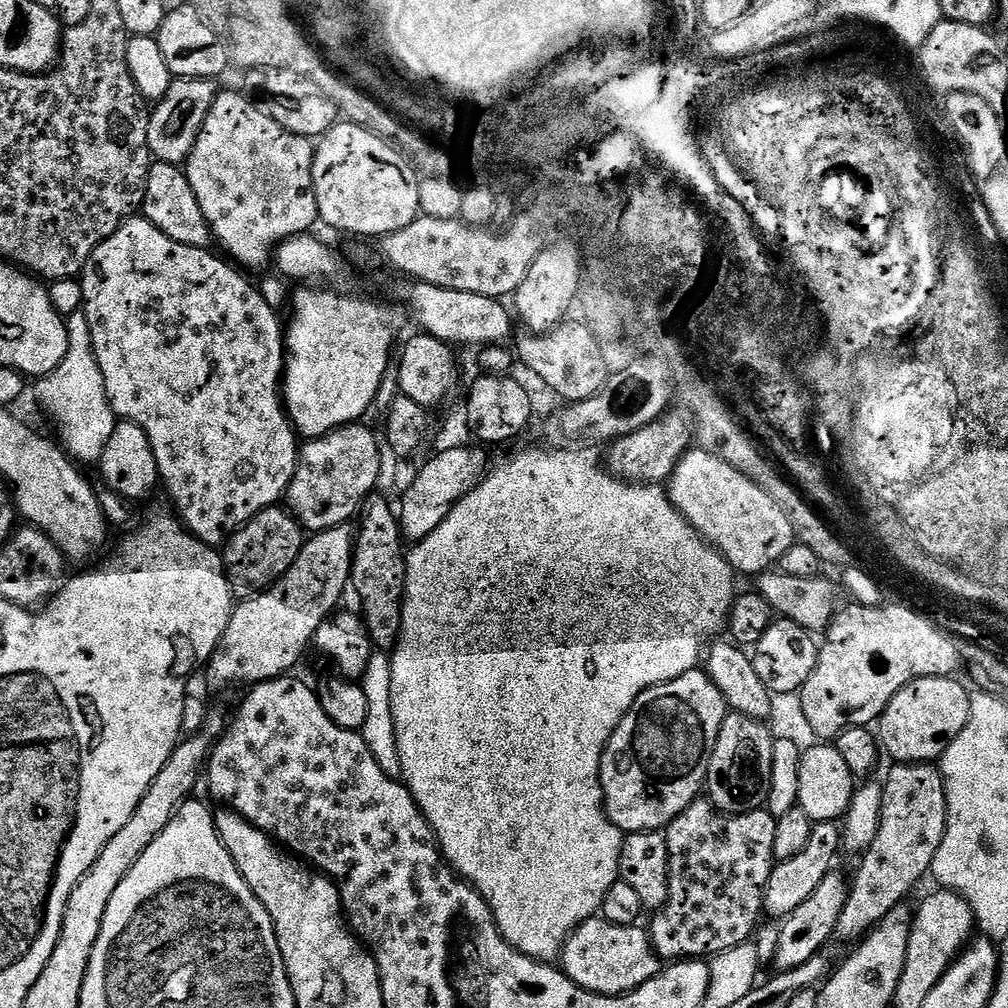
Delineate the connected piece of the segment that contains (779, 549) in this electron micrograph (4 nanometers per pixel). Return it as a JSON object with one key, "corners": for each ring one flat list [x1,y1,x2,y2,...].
{"corners":[[693,447,681,457,666,488,672,505,724,555,737,573,767,573,794,543,791,522,750,478,712,452]]}

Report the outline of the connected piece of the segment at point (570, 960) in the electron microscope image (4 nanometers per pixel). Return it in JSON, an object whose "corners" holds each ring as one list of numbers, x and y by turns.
{"corners":[[603,918,584,921,564,942,562,970,580,988,603,996,621,996,642,986,662,970,652,938,640,926,618,926]]}

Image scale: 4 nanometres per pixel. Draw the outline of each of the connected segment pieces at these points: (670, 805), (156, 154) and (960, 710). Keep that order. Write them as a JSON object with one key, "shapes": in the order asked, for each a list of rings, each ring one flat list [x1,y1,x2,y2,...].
{"shapes":[[[614,737,608,739,604,757,600,759,600,789,604,792,604,811,612,825,625,834,667,829,674,818,678,818,698,799,705,784,700,772,696,772,696,776,688,776,688,780,684,780,684,784,676,784,676,788,660,788,660,792,644,788,644,784,640,784,640,776,632,776,632,756,616,756]],[[212,78,203,80,173,79,161,100,155,101,153,110,148,116,148,150,153,161,161,164,183,165,188,155,194,150,198,134,210,114,212,103,217,98,217,81]],[[927,676,911,680,886,706,886,710,878,721,878,744,881,749,888,751,888,756,896,764,926,764,929,762,939,761,945,750,950,746,950,742,966,726,970,718,972,709,972,696,962,685,959,679,950,676]]]}

